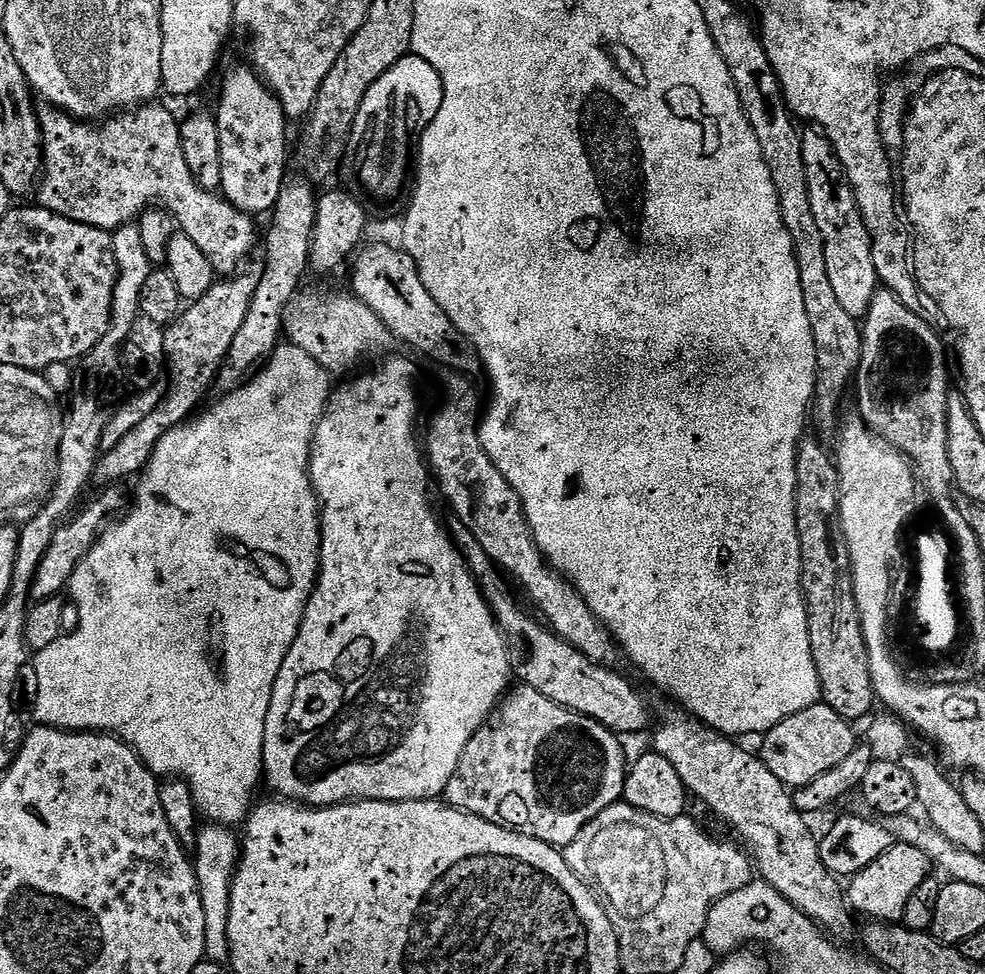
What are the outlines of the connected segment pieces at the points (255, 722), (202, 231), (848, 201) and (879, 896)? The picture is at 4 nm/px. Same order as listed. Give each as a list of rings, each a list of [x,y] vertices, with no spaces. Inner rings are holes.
[[[281,342],[251,379],[232,392],[223,393],[219,397],[221,400],[213,408],[205,407],[195,418],[170,429],[152,451],[152,457],[148,459],[148,465],[139,477],[141,480],[136,488],[136,504],[140,508],[134,509],[132,513],[129,511],[119,522],[104,529],[100,539],[88,551],[68,581],[67,591],[72,592],[72,600],[76,603],[76,629],[72,633],[69,631],[61,635],[59,640],[34,656],[37,725],[63,728],[69,732],[102,732],[119,736],[139,754],[140,761],[157,778],[185,780],[194,794],[197,813],[205,821],[214,824],[239,825],[250,811],[253,803],[252,791],[259,780],[261,783],[264,771],[266,714],[270,710],[274,682],[282,670],[282,662],[290,646],[296,640],[308,600],[316,589],[316,581],[320,575],[321,506],[316,499],[316,491],[312,489],[308,461],[312,455],[312,436],[316,432],[318,410],[323,409],[326,404],[325,397],[316,395],[320,388],[327,386],[328,380],[328,371],[314,358],[310,358],[306,350],[291,342]],[[212,620],[216,620],[216,640],[220,643],[221,654],[224,655],[224,680],[219,680],[215,670],[204,661],[204,631],[211,626]]]
[[[47,102],[39,105],[38,115],[44,146],[42,175],[38,181],[39,207],[86,226],[115,230],[135,221],[153,202],[159,202],[172,213],[179,231],[184,232],[190,242],[202,250],[202,254],[206,254],[213,273],[232,274],[243,265],[240,263],[256,244],[256,224],[252,221],[255,219],[249,213],[238,210],[223,195],[207,192],[196,181],[194,174],[190,174],[186,154],[182,154],[181,121],[178,116],[176,120],[170,109],[163,108],[160,102],[145,102],[105,119],[99,126],[92,122],[81,122]]]
[[[805,131],[802,142],[802,166],[806,166],[806,186],[810,190],[810,210],[814,210],[814,222],[822,234],[822,247],[826,250],[826,270],[838,303],[846,314],[857,318],[868,315],[870,302],[880,284],[880,276],[874,266],[872,239],[860,216],[860,207],[852,192],[852,183],[844,172],[840,159],[836,157],[834,146],[823,132]]]
[[[893,843],[882,858],[874,858],[870,866],[866,866],[851,877],[846,884],[846,899],[857,913],[860,912],[872,922],[894,924],[903,921],[906,914],[906,902],[919,890],[924,881],[929,879],[934,865],[922,850],[918,850],[909,844]],[[860,911],[860,912],[859,912]]]

